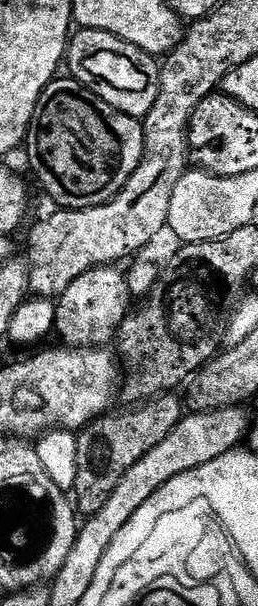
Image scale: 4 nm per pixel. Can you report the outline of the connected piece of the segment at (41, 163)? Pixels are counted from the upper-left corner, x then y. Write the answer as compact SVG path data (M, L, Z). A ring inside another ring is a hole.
M54 78L37 99L23 153L42 190L57 203L54 205L58 209L94 208L114 200L125 187L119 180L125 140L121 134L115 136L105 122L105 114L113 109L111 105L94 102L76 80L61 79Z

